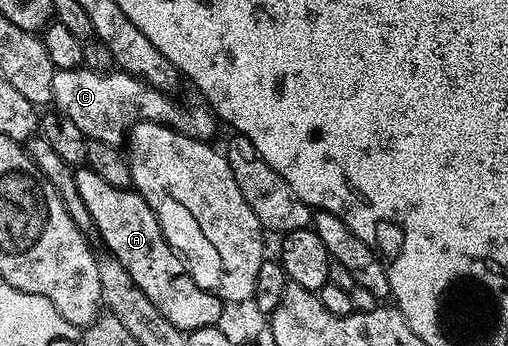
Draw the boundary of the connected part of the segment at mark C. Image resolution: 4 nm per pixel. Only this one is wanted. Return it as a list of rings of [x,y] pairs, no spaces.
[[[82,66],[75,70],[56,70],[53,74],[53,104],[56,111],[71,118],[71,122],[75,122],[75,126],[79,126],[89,140],[121,146],[140,120],[150,120],[156,124],[168,124],[196,140],[212,141],[212,136],[219,129],[219,121],[213,115],[212,108],[204,102],[184,108],[171,97],[148,81],[120,70],[96,72]]]

